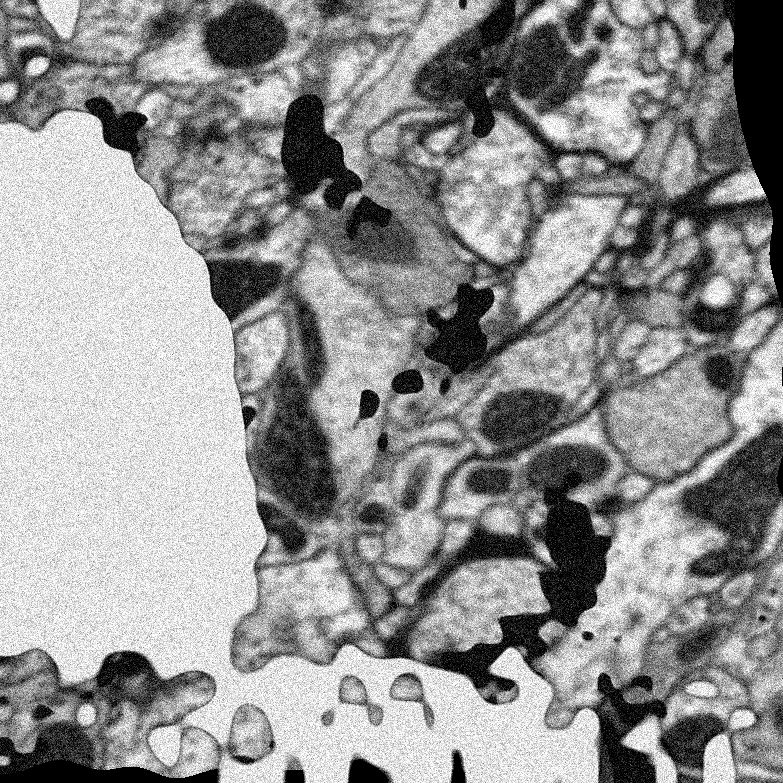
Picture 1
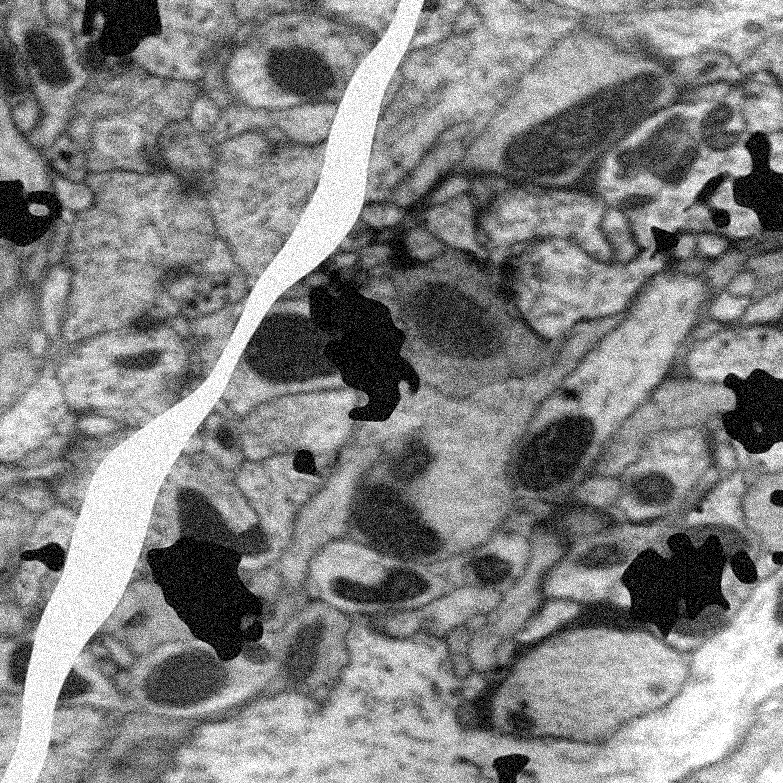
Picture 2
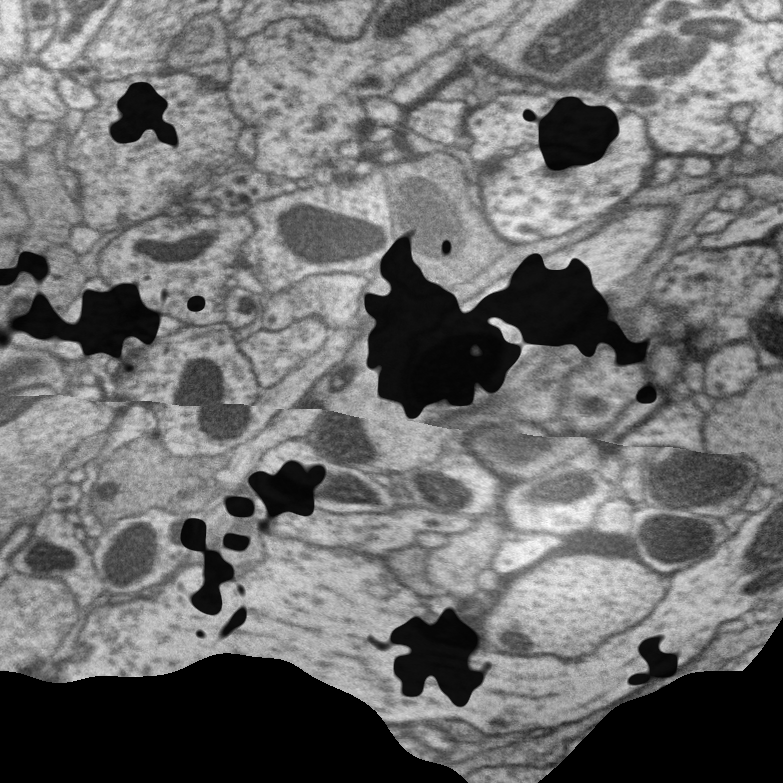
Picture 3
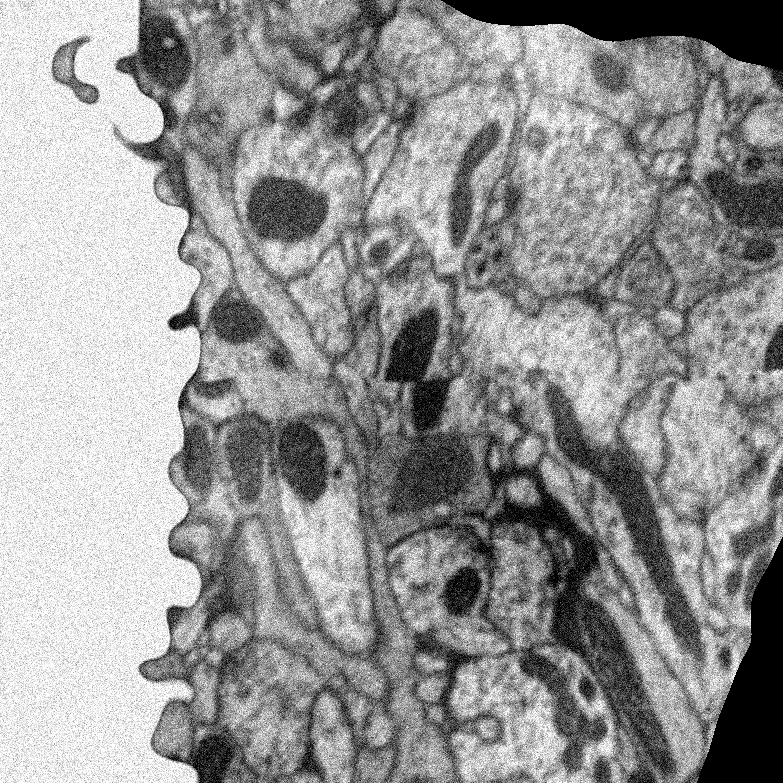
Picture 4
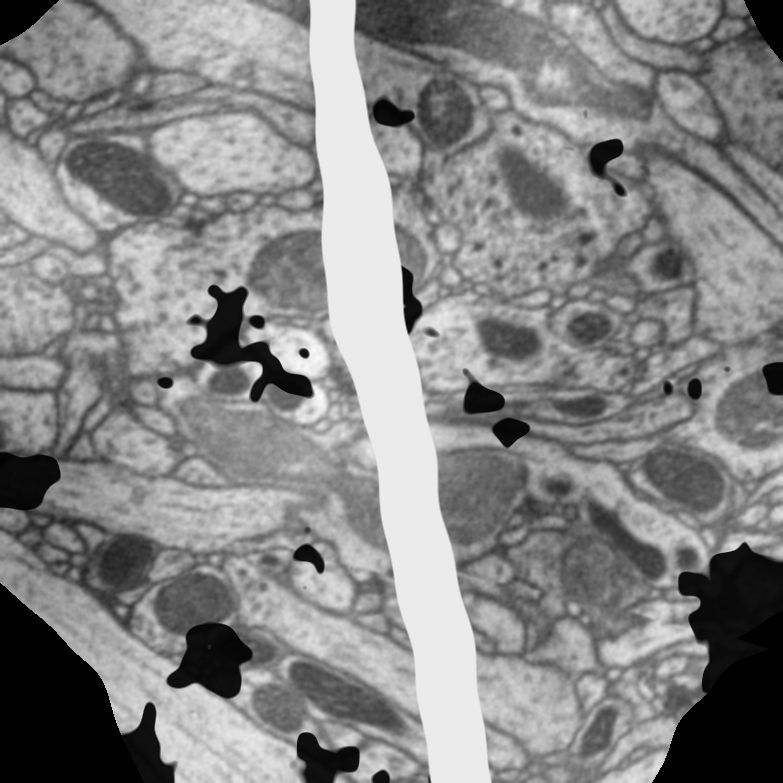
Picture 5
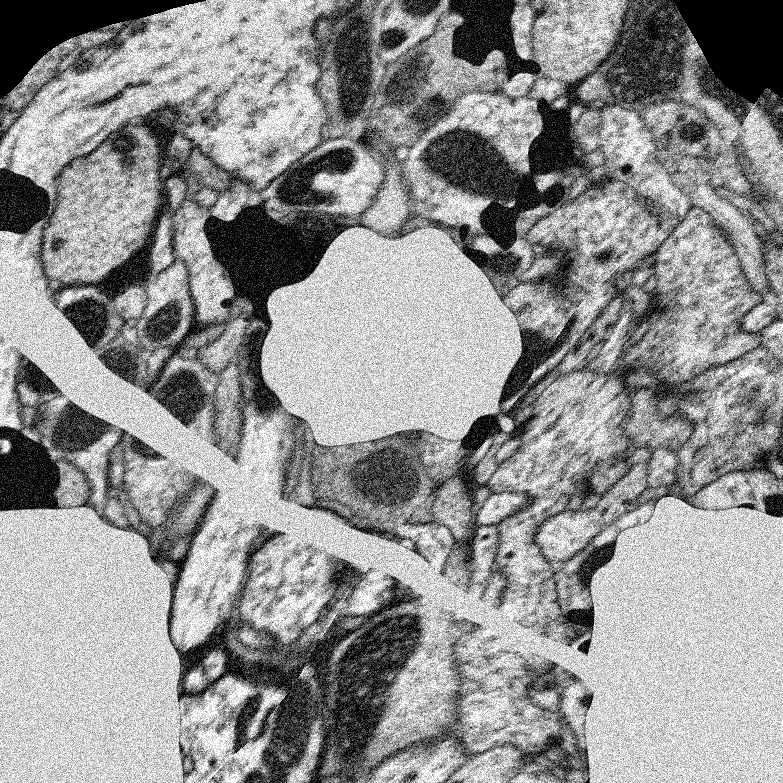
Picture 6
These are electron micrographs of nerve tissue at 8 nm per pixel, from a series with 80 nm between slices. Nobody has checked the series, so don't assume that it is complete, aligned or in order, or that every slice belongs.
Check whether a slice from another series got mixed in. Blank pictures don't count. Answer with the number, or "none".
5

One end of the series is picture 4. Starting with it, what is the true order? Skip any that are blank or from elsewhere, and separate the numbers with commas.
4, 3, 2, 6, 1

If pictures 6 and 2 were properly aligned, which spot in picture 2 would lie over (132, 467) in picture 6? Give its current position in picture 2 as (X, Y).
(695, 479)

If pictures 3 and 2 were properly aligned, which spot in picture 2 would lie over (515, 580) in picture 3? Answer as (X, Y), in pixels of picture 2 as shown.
(524, 657)

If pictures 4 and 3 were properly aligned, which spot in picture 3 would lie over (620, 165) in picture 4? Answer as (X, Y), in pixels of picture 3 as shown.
(95, 129)

